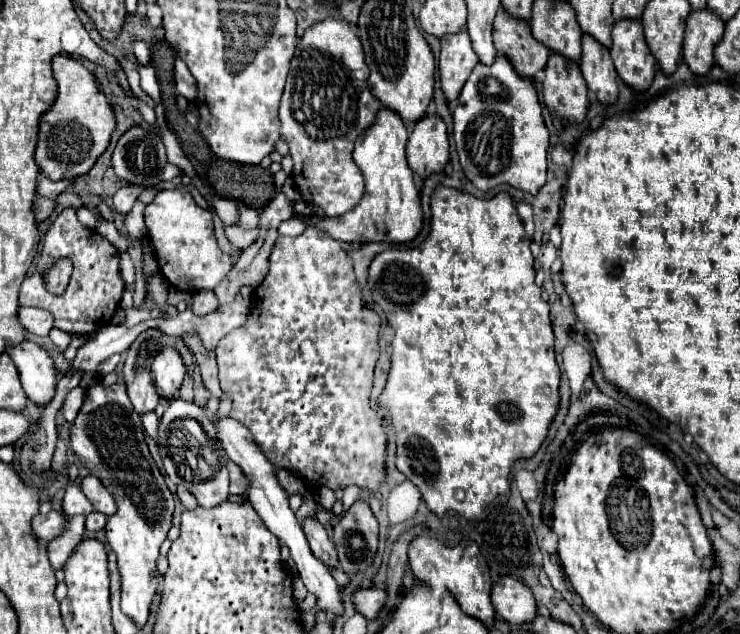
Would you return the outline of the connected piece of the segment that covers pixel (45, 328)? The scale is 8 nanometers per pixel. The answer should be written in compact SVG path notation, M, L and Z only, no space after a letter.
M18 309L18 321L26 333L46 337L52 329L52 315L40 309Z

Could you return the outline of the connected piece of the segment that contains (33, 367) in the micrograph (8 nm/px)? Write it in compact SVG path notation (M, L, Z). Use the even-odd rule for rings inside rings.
M28 339L18 345L6 347L6 353L20 373L20 381L28 399L36 405L48 403L54 397L54 387L58 383L54 363L48 353Z

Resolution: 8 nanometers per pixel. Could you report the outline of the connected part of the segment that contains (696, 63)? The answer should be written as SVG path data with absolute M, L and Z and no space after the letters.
M712 9L690 11L682 41L682 57L692 73L708 73L708 69L714 65L714 45L722 39L722 33L724 21L712 13Z

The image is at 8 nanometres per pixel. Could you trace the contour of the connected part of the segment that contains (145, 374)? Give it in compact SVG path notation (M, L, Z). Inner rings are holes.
M148 329L130 345L126 361L124 361L124 379L128 387L128 395L132 399L132 405L136 407L136 413L154 411L160 403L160 395L154 389L150 367L154 363L154 357L162 349L160 337L164 333L160 329Z

